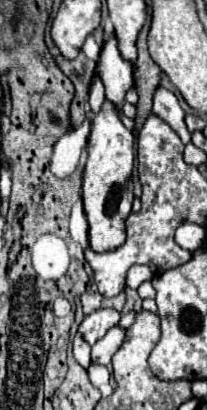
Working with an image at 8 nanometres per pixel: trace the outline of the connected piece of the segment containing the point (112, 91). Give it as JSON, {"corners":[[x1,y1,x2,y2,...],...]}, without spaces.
{"corners":[[115,33,105,41,101,57,97,63,97,75,105,85,105,97,111,103,123,105,125,93,133,87,133,67,119,55,119,45]]}

